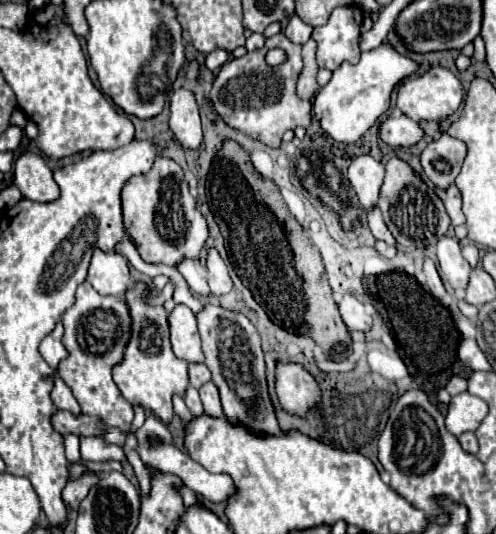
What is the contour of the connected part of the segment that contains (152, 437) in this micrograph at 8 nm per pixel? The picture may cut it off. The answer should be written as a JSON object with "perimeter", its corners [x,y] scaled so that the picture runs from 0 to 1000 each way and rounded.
{"perimeter":[[[298,779],[290,798],[274,809],[274,816],[278,816],[278,850],[282,850],[290,869],[302,869],[302,873],[310,873],[310,876],[319,876],[323,884],[335,884],[335,888],[355,888],[359,895],[367,895],[367,903],[383,918],[403,925],[411,936],[444,944],[444,940],[456,940],[460,929],[468,929],[468,921],[476,921],[476,910],[468,906],[468,895],[460,888],[427,888],[407,869],[391,865],[379,850],[363,846],[347,831],[347,813],[339,809],[335,794],[327,794],[315,779]]]}

